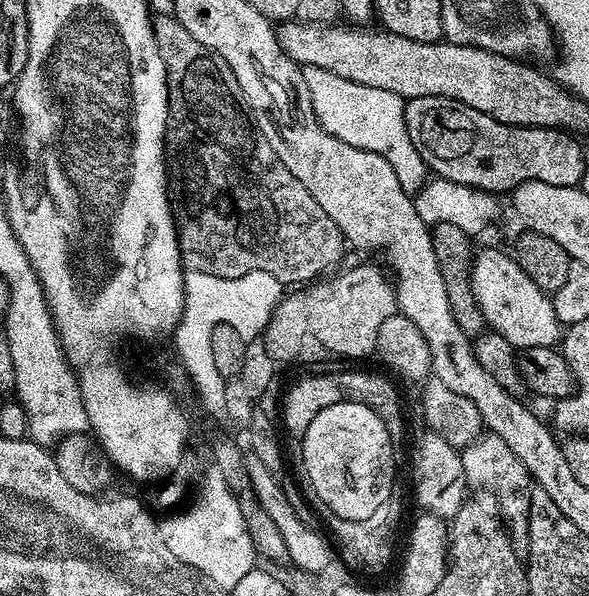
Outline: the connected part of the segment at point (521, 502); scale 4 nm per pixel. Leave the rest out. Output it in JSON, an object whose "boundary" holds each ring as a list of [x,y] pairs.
{"boundary":[[[493,434],[481,435],[471,445],[465,447],[461,454],[463,456],[463,471],[466,473],[469,489],[485,492],[496,499],[496,505],[501,510],[513,545],[518,548],[525,547],[529,536],[529,502],[532,491],[529,470],[506,445],[506,442]]]}

